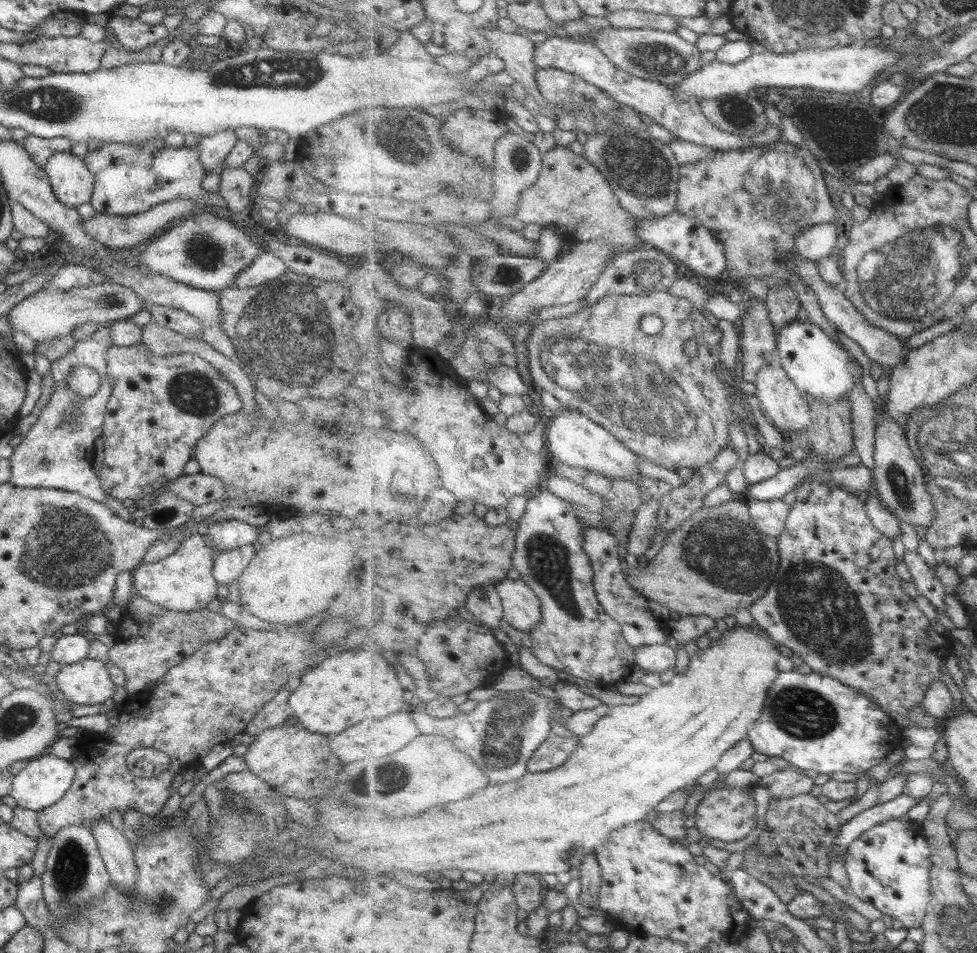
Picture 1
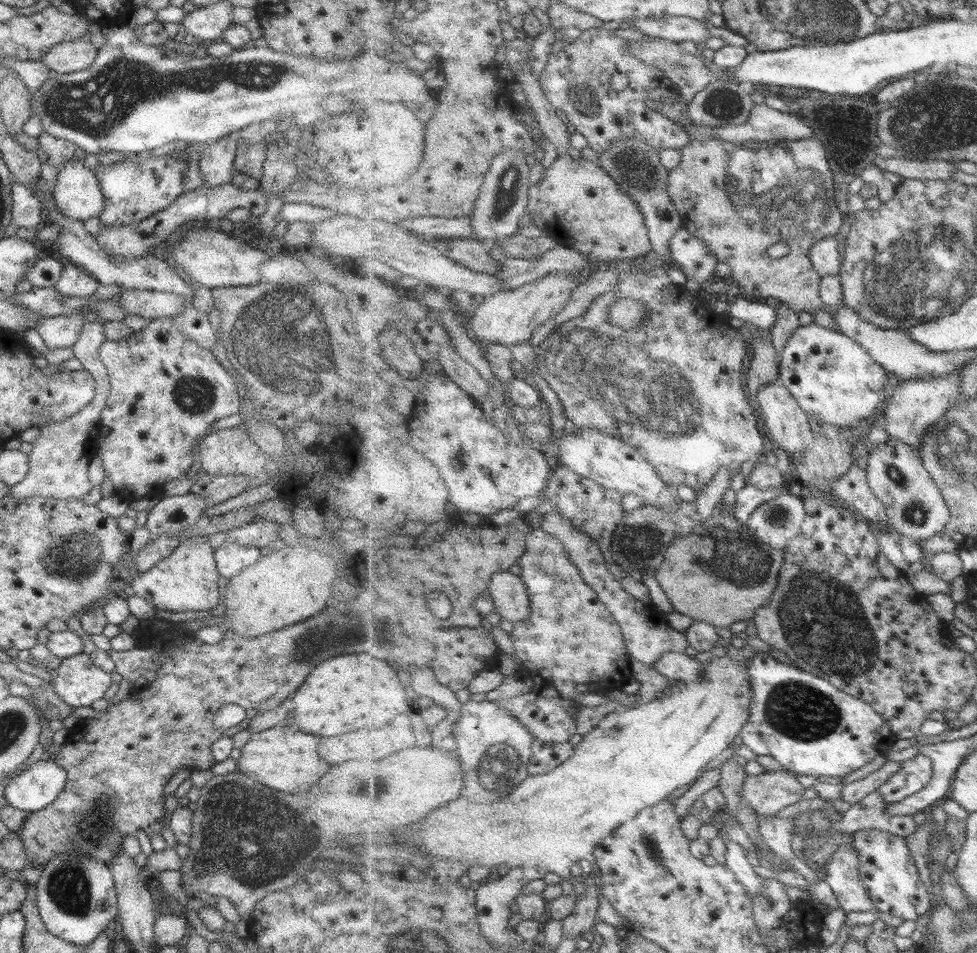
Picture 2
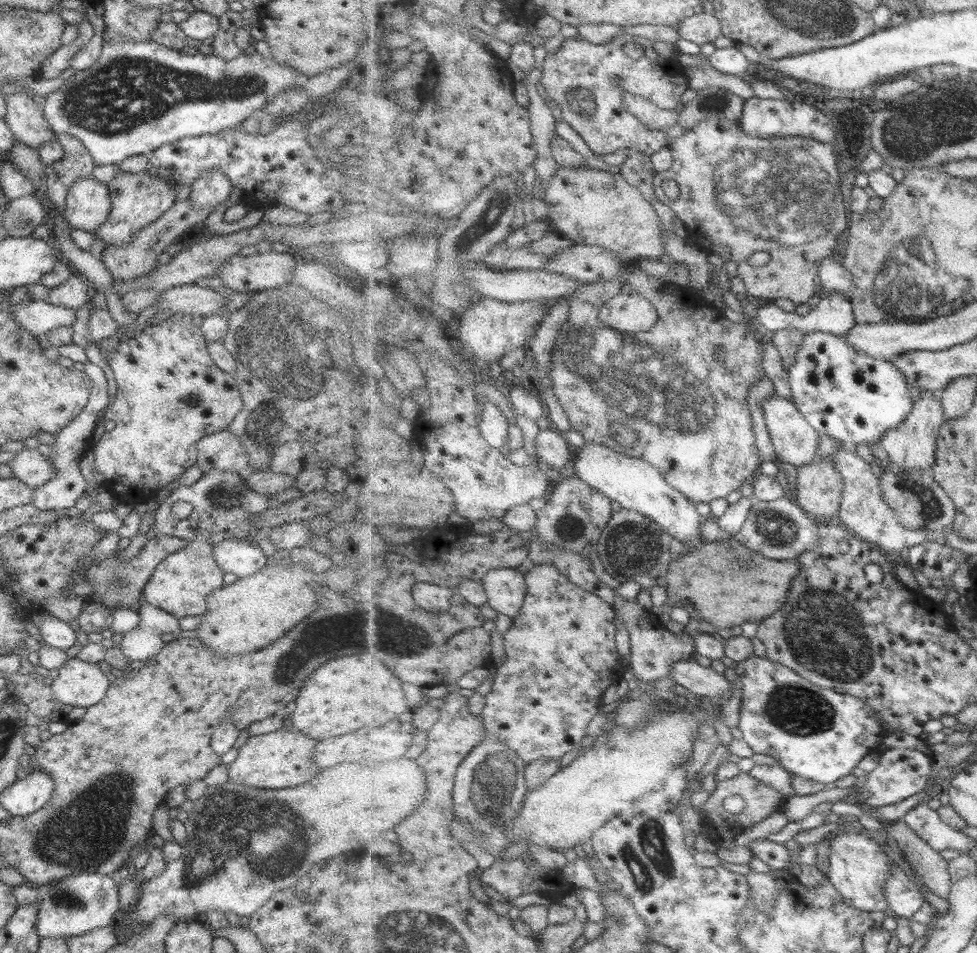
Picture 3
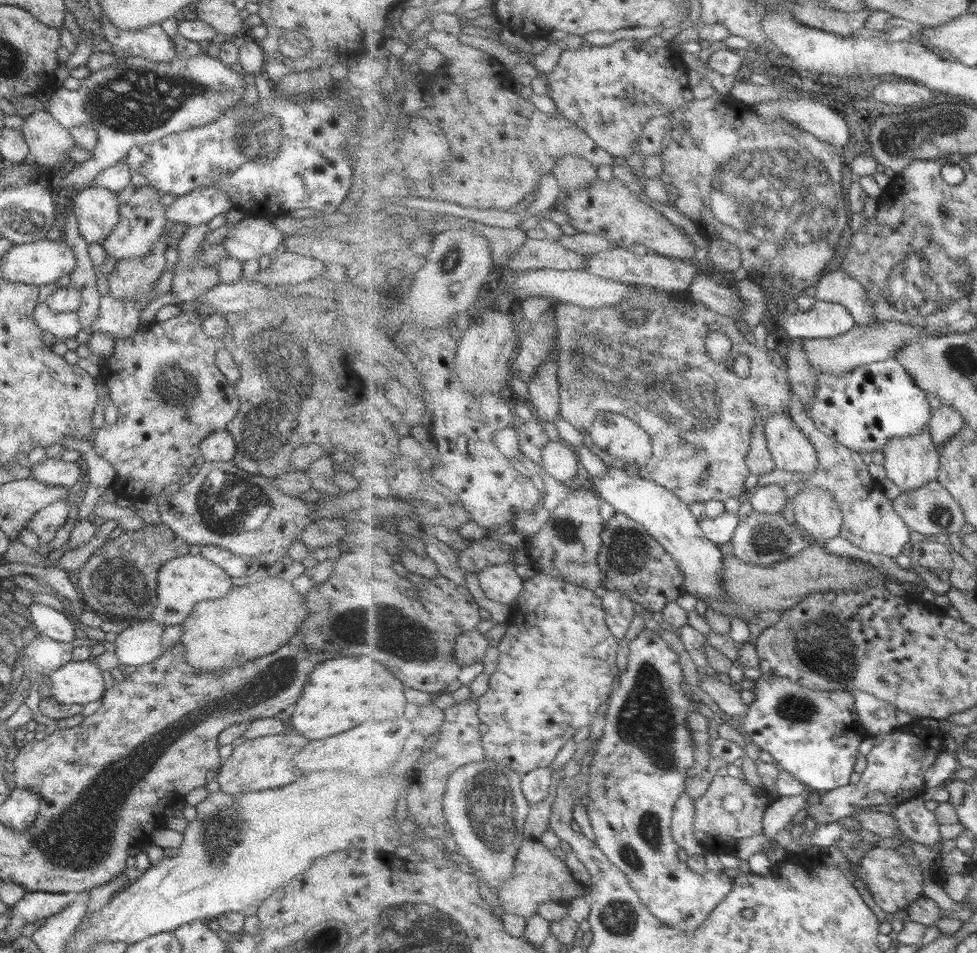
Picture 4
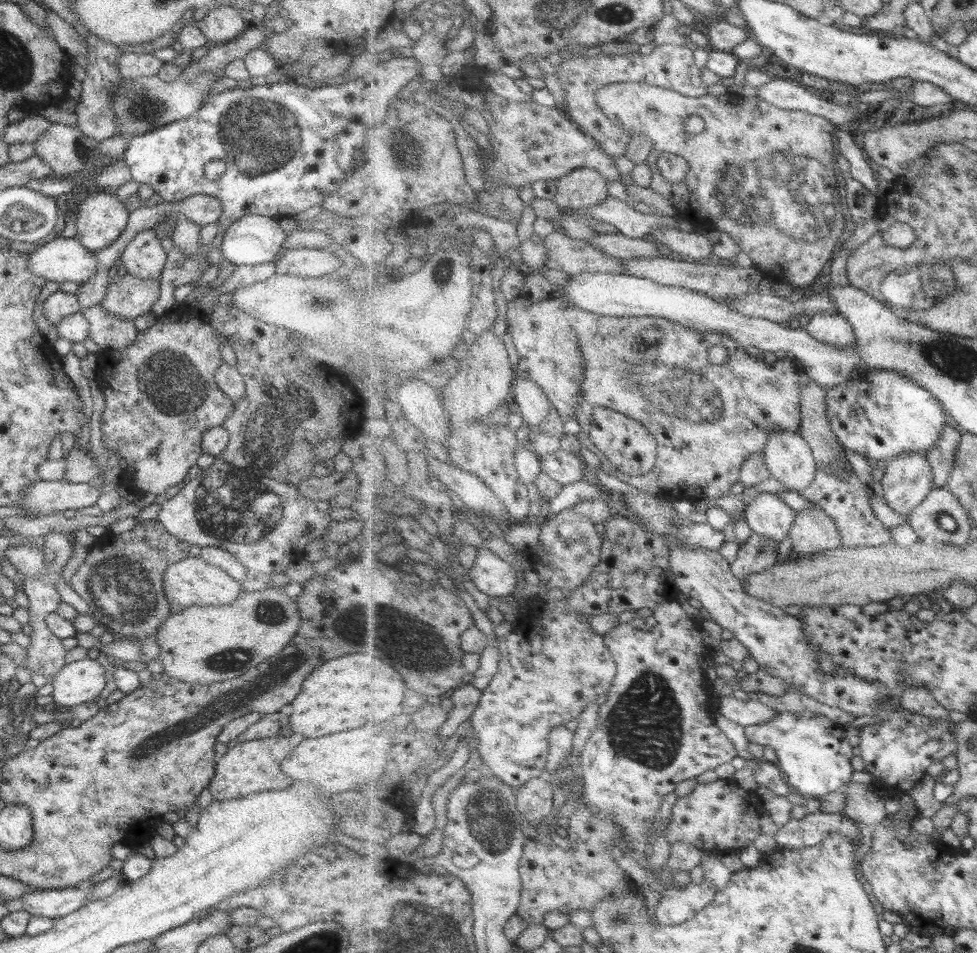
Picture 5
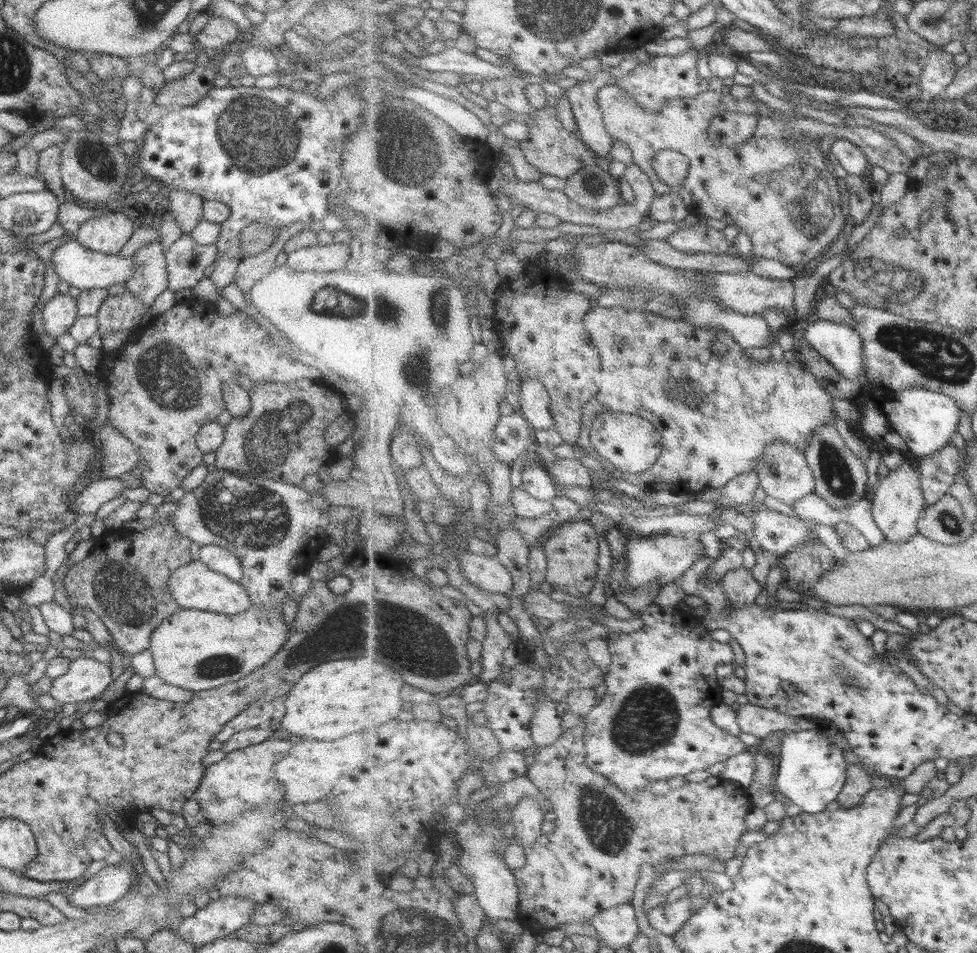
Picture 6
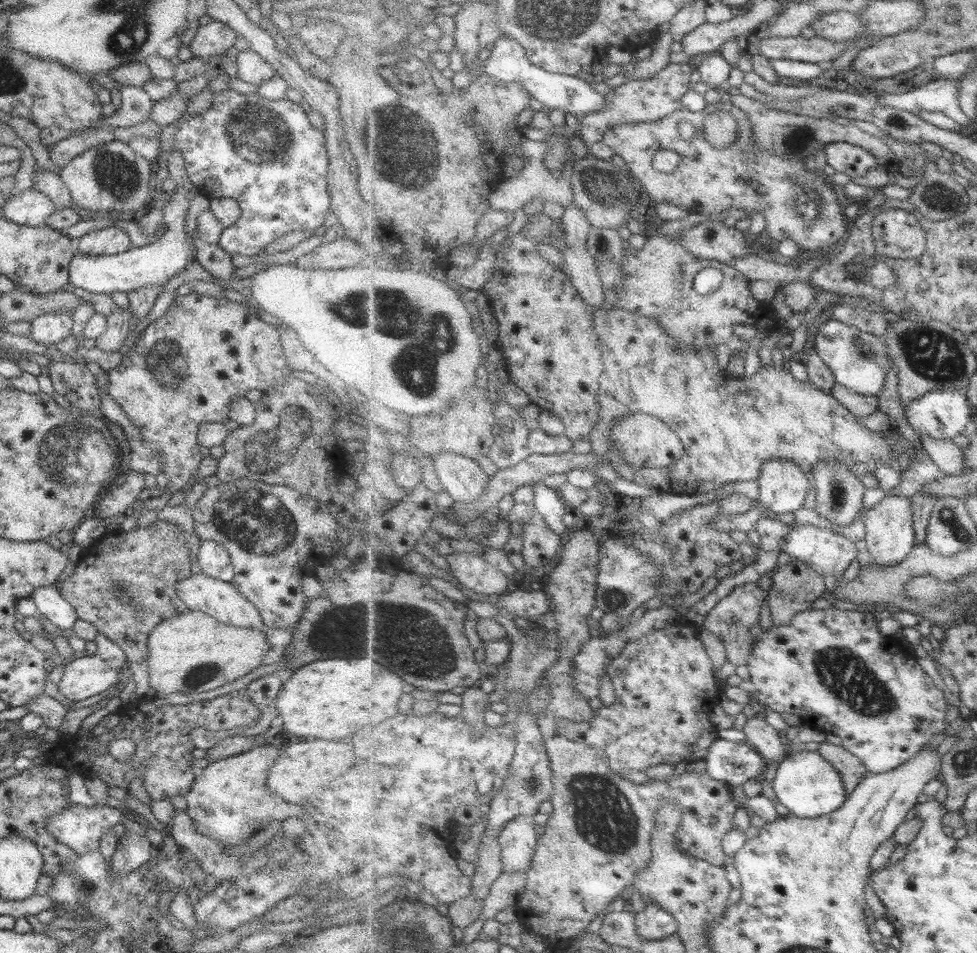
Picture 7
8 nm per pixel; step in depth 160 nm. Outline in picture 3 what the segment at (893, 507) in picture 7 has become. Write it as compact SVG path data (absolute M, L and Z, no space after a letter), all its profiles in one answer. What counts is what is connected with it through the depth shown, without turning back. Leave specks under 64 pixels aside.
M933 390L923 391L915 402L914 410L898 428L893 428L885 434L881 444L888 452L891 461L902 469L933 471L936 468L936 450L938 438L947 420L945 404Z

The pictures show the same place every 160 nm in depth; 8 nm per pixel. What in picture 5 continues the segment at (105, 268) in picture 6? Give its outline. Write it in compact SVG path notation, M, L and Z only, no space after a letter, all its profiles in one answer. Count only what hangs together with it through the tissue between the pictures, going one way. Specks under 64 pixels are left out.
M57 237L55 240L40 246L34 252L28 253L27 269L36 276L52 282L75 282L84 284L93 274L96 274L98 259L96 254L88 251L75 238Z

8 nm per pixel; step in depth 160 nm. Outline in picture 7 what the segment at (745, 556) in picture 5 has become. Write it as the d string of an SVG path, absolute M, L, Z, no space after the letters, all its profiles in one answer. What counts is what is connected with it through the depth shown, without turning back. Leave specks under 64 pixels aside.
M757 582L737 586L709 612L704 621L703 630L723 639L727 658L735 666L744 665L750 668L750 662L754 658L754 647L759 641L758 636L752 634L752 628L760 624L762 606L768 600L768 596L769 592L763 590Z

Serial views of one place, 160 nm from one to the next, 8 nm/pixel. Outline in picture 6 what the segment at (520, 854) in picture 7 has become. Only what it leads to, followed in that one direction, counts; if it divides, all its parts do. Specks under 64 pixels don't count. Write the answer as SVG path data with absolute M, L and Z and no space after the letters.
M524 798L514 811L514 834L520 839L518 844L524 848L536 844L545 835L542 828L549 817L552 817L551 813L544 812L542 804L536 798Z

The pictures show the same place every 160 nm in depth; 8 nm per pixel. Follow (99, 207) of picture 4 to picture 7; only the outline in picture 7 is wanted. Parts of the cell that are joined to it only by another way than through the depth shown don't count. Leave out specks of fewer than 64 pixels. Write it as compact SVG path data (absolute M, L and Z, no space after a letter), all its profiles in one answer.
M120 228L92 230L75 241L77 252L82 256L112 256L127 252L130 246L128 233Z

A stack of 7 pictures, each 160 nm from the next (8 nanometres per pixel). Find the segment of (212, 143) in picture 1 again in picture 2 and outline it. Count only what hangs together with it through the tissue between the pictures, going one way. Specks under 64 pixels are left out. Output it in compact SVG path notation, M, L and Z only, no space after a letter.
M232 136L207 145L198 164L204 178L204 186L214 188L232 182L237 143L236 137Z

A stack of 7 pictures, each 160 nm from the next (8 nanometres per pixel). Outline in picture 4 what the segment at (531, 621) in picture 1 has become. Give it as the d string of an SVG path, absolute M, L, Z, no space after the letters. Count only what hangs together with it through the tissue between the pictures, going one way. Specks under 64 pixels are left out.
M496 564L478 574L486 596L503 604L514 604L525 592L525 580L510 564Z

